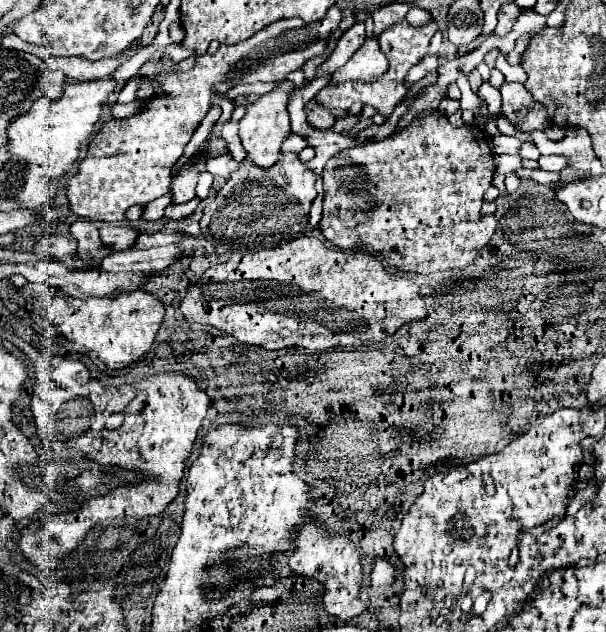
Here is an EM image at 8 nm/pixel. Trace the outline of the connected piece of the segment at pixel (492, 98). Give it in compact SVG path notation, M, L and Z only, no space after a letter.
M483 82L477 90L477 96L483 98L489 104L489 116L493 118L495 114L501 114L501 106L499 106L499 90L495 86L491 86L489 82Z

